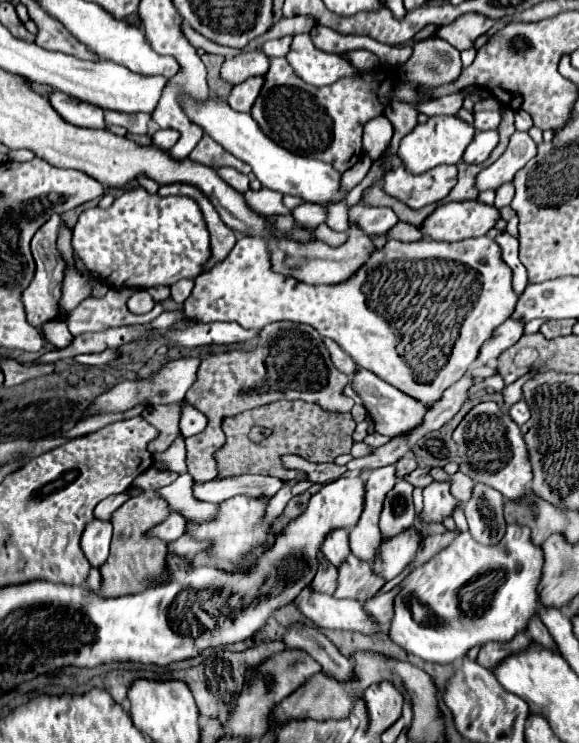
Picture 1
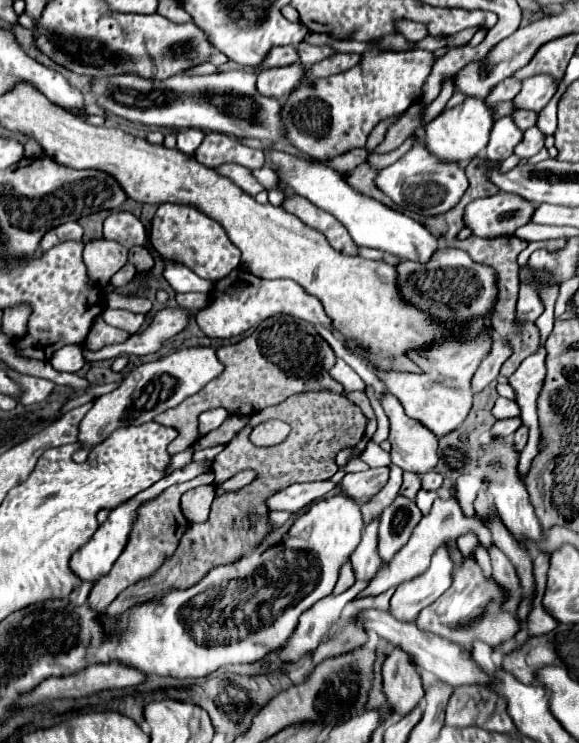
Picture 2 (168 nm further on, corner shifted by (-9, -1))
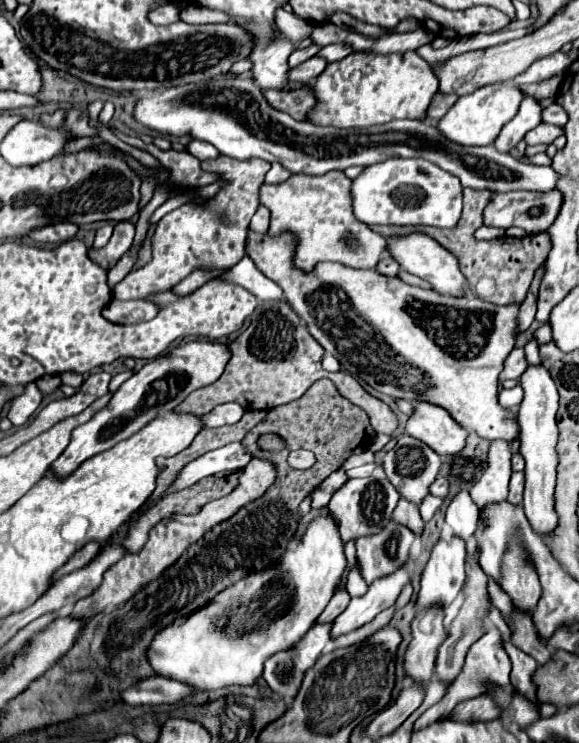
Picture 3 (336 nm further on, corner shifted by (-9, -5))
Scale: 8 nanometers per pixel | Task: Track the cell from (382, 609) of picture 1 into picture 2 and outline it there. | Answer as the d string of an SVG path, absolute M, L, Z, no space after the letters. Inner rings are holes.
M443 547L433 553L431 565L425 573L417 575L411 581L405 581L397 587L395 595L391 597L391 613L399 621L415 621L419 609L431 605L443 591L451 585L451 571L453 561Z

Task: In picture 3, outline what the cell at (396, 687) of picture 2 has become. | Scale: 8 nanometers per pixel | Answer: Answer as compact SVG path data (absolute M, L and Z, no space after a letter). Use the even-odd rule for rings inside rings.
M441 621L435 623L433 633L423 633L417 623L413 625L413 641L405 655L405 671L413 681L429 681L435 675L437 649L447 637Z

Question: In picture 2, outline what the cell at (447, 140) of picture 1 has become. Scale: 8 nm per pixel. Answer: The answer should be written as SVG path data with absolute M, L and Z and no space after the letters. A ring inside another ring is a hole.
M469 97L465 103L445 109L431 123L425 125L425 147L427 151L445 163L467 163L485 149L489 141L489 133L493 127L493 113L481 99Z

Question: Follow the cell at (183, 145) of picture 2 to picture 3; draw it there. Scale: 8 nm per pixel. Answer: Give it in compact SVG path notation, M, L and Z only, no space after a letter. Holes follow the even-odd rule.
M191 141L189 145L187 145L187 151L191 153L191 155L195 155L197 159L215 159L215 157L219 157L221 153L213 147L213 145L207 145L207 141Z

